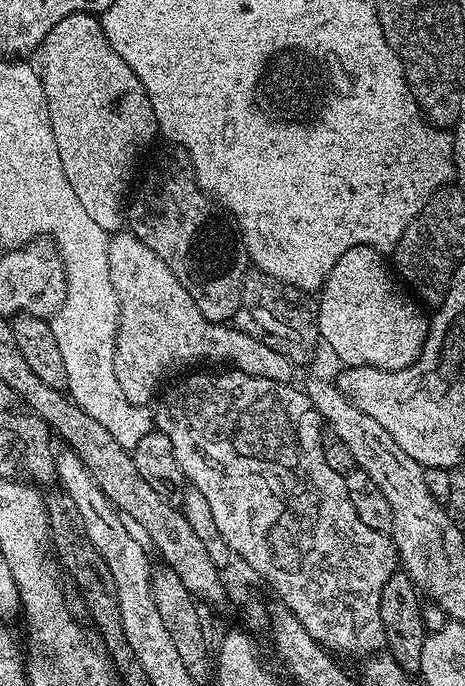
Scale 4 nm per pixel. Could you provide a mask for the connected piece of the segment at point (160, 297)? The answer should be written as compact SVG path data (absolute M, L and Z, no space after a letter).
M121 230L109 239L108 261L110 262L110 278L107 283L112 285L118 298L120 317L116 327L116 349L114 350L114 374L118 374L118 386L122 386L122 394L131 404L141 406L151 405L152 395L156 387L164 380L167 372L180 368L183 364L192 364L203 356L212 360L233 360L235 367L241 372L249 372L262 378L277 380L283 384L289 383L293 378L294 365L287 356L268 345L267 339L259 335L251 336L248 332L239 332L236 328L228 328L227 323L211 324L210 321L198 310L194 298L174 278L170 266L154 254L154 250L146 242L138 239L131 230Z

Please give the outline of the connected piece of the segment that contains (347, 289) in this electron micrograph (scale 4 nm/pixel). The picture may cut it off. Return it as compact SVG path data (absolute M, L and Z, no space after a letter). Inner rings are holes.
M365 244L354 246L346 250L338 262L334 262L334 270L330 270L323 288L319 289L316 326L320 329L321 341L332 347L341 365L368 364L371 368L384 368L387 372L393 372L395 368L410 366L422 354L428 337L429 317L426 312L424 316L423 310L404 293L405 285L394 275L389 261L384 260L387 259L377 248Z

